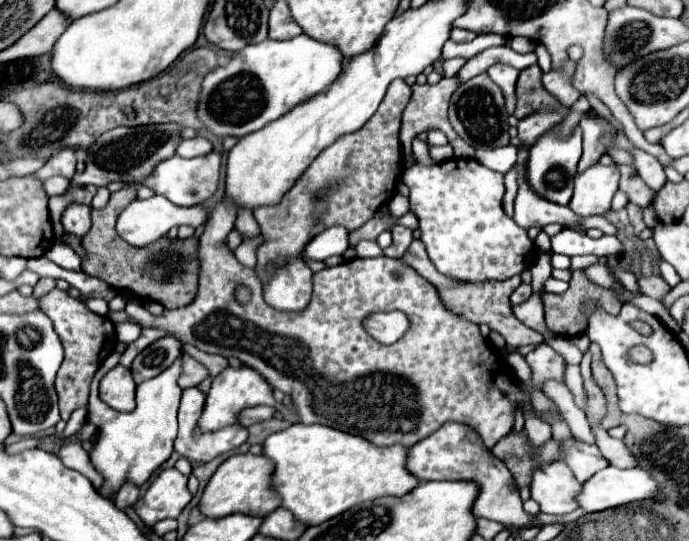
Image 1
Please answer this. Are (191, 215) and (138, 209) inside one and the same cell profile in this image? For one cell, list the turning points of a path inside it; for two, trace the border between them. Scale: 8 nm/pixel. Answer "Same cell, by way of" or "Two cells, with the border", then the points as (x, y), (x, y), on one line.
Same cell, by way of (165, 220)

